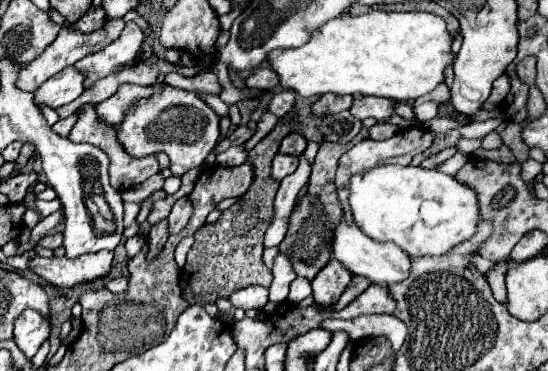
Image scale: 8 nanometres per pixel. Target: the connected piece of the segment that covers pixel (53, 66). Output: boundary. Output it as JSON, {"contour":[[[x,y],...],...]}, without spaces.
{"contour":[[[110,19],[104,29],[94,31],[94,33],[80,33],[80,31],[68,29],[68,25],[64,25],[62,31],[58,33],[56,41],[54,41],[52,45],[48,45],[46,51],[44,51],[40,57],[36,57],[34,61],[30,61],[30,63],[20,71],[20,77],[18,77],[18,83],[16,83],[16,85],[20,85],[20,89],[24,89],[24,91],[36,91],[46,79],[50,79],[52,75],[56,75],[56,73],[62,71],[64,67],[74,65],[78,59],[86,57],[88,53],[100,51],[104,45],[108,45],[110,41],[114,41],[114,39],[122,33],[122,29],[124,29],[124,21],[122,21],[122,19]]]}

